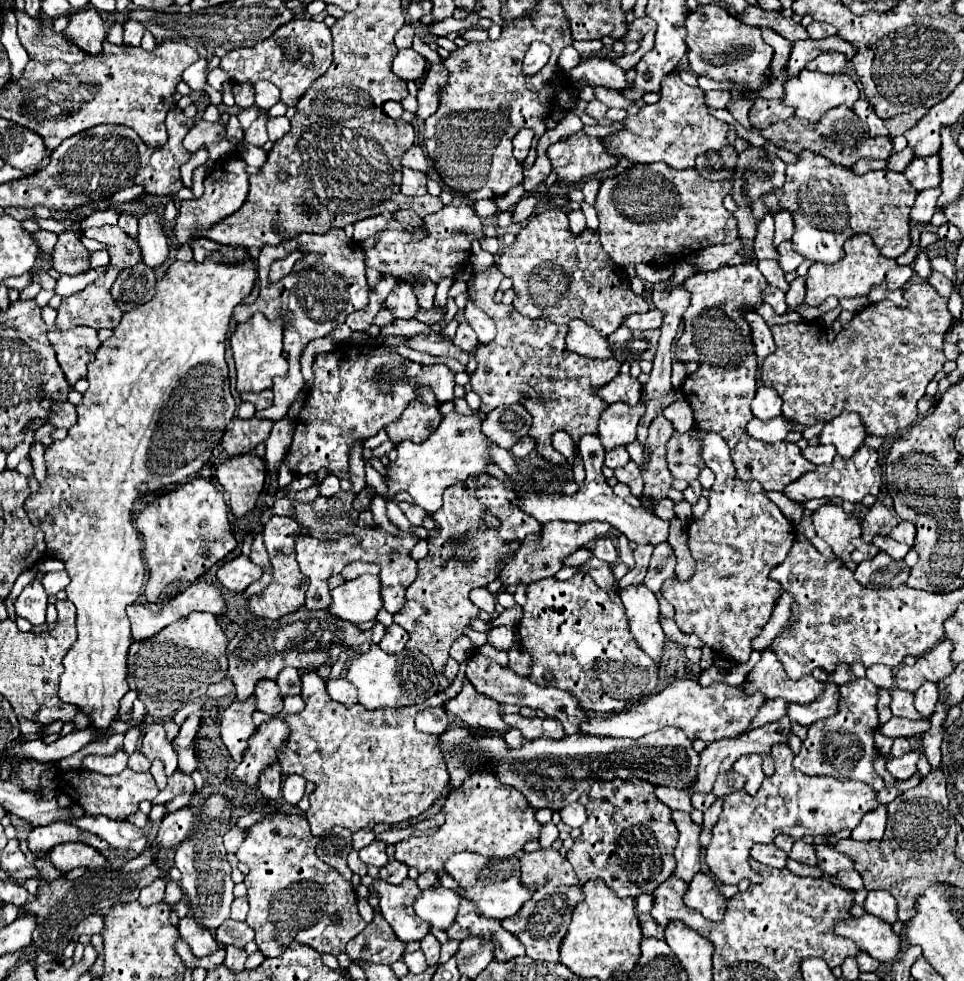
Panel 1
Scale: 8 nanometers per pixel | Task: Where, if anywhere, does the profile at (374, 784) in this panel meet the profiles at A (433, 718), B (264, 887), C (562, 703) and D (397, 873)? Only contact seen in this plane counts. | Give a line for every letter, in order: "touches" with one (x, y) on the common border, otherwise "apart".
A: touches (421, 711)
B: touches (310, 827)
C: touches (465, 669)
D: apart

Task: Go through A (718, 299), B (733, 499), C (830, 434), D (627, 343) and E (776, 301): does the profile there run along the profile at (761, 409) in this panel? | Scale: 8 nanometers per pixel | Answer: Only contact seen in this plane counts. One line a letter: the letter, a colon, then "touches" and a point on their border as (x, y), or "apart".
A: touches (751, 402)
B: apart
C: apart
D: apart
E: apart

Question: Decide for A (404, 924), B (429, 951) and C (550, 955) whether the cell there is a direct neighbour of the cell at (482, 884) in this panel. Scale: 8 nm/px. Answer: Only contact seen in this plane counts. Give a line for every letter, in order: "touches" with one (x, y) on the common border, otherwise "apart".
A: apart
B: apart
C: touches (520, 907)

